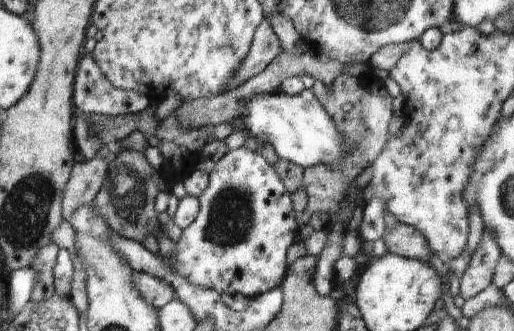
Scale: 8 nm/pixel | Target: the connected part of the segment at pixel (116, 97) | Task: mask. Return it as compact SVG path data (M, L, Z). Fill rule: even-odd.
M85 54L80 61L76 75L75 102L79 112L120 116L136 114L151 104L150 95L135 90L120 90L103 75L91 54Z

